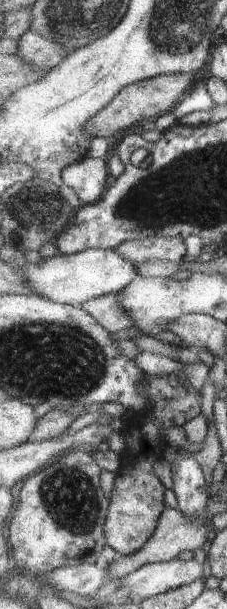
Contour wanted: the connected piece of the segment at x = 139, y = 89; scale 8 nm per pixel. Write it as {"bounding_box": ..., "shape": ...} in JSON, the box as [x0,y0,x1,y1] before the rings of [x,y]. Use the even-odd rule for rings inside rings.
{"bounding_box":[88,73,195,139],"shape":[[[184,73],[160,75],[128,85],[124,90],[121,90],[120,94],[116,95],[116,98],[113,98],[112,102],[109,102],[108,106],[105,106],[104,110],[101,110],[88,122],[88,130],[97,137],[107,139],[121,130],[135,126],[135,124],[154,120],[173,111],[195,83],[193,74]]]}

